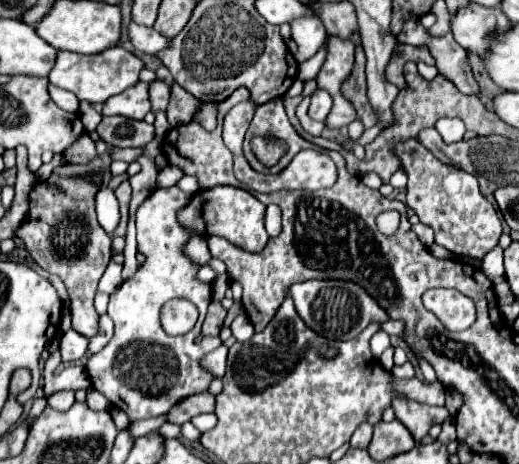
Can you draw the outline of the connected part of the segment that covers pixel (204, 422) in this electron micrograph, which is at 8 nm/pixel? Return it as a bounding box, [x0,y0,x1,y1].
[192,413,217,433]

